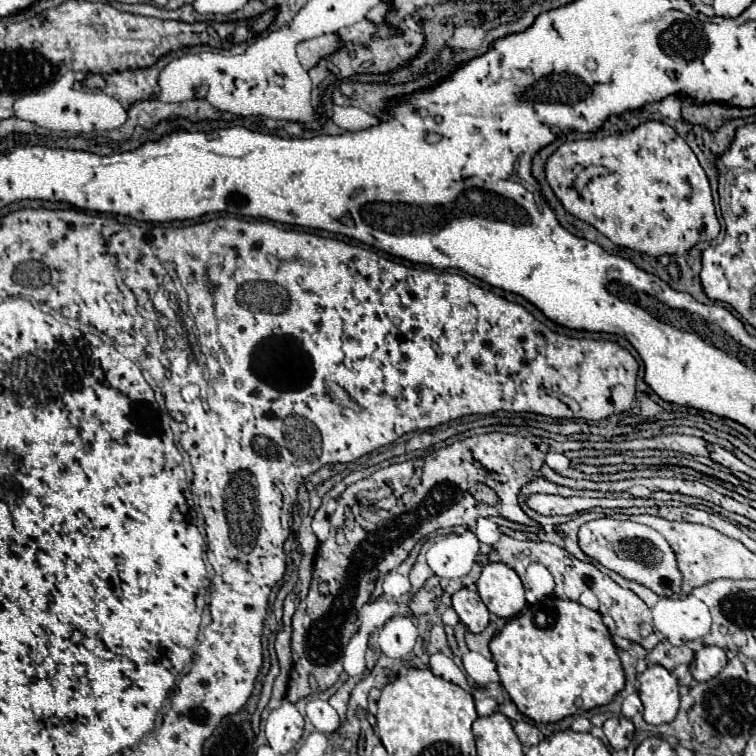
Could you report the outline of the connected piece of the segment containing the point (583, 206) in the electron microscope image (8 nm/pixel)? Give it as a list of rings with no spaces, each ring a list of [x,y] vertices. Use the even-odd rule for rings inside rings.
[[[656,120],[640,124],[636,130],[620,136],[606,136],[600,140],[590,138],[562,144],[546,162],[546,178],[554,194],[562,200],[564,208],[572,216],[592,224],[598,232],[608,236],[618,246],[626,246],[650,256],[682,256],[698,242],[712,242],[720,234],[720,222],[716,218],[712,190],[696,154],[668,124]],[[586,166],[602,166],[606,172],[594,176],[584,188],[584,194],[578,194],[572,188],[572,182]]]

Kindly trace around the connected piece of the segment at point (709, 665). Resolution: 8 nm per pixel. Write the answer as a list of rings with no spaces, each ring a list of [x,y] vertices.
[[[704,646],[702,650],[698,650],[694,654],[694,662],[690,666],[690,672],[698,682],[706,682],[706,680],[712,680],[714,676],[718,676],[718,672],[724,668],[726,662],[728,662],[728,658],[726,658],[724,648]]]

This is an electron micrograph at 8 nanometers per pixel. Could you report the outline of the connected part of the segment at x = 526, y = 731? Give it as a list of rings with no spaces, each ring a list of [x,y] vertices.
[[[524,720],[522,722],[512,722],[512,726],[514,726],[514,732],[516,732],[516,736],[520,738],[520,742],[524,746],[534,746],[542,740],[540,730],[530,722],[524,722]]]

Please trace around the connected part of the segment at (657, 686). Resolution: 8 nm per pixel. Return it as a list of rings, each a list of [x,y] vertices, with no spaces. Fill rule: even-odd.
[[[660,664],[648,666],[646,672],[642,672],[638,676],[640,682],[640,700],[644,704],[644,720],[648,724],[666,724],[672,722],[678,714],[678,704],[680,704],[680,696],[678,696],[678,680]]]

